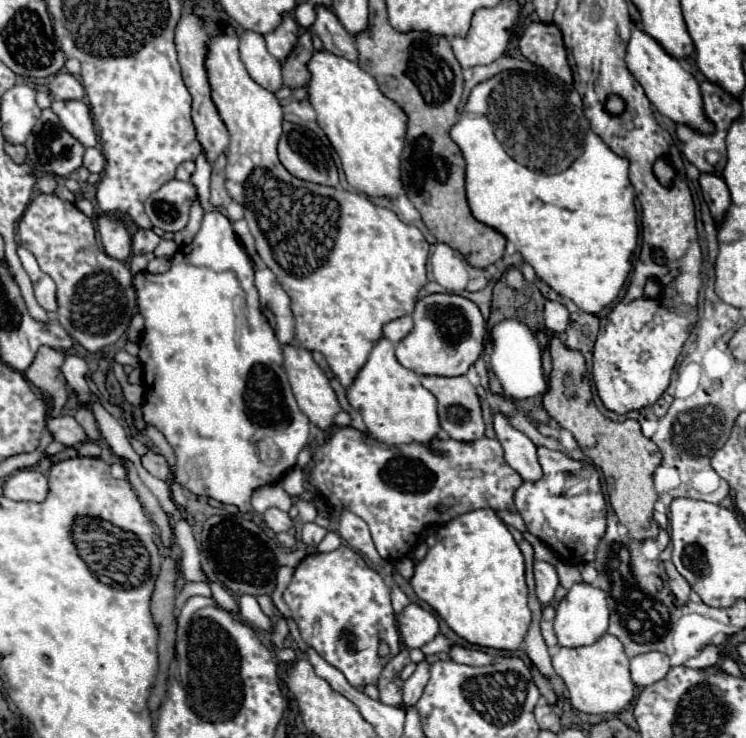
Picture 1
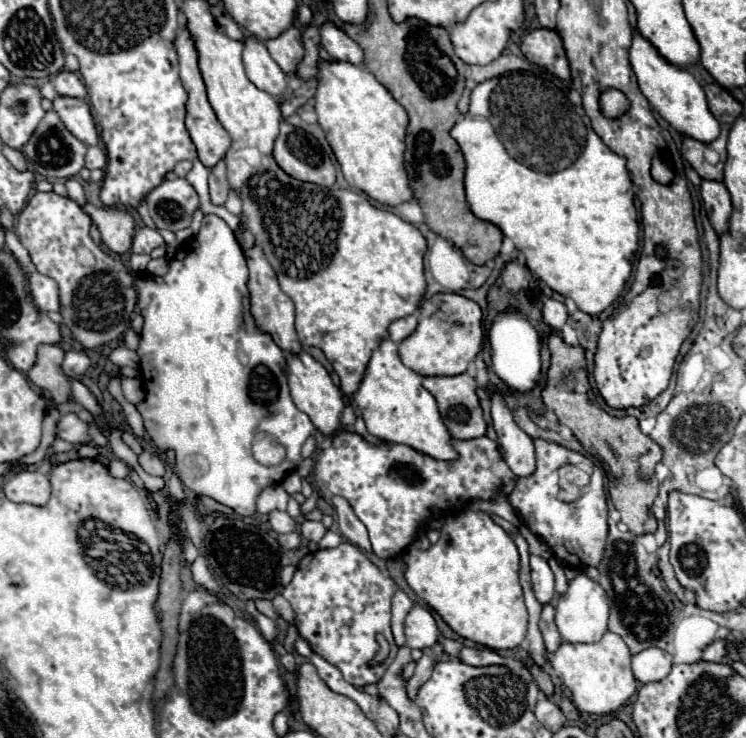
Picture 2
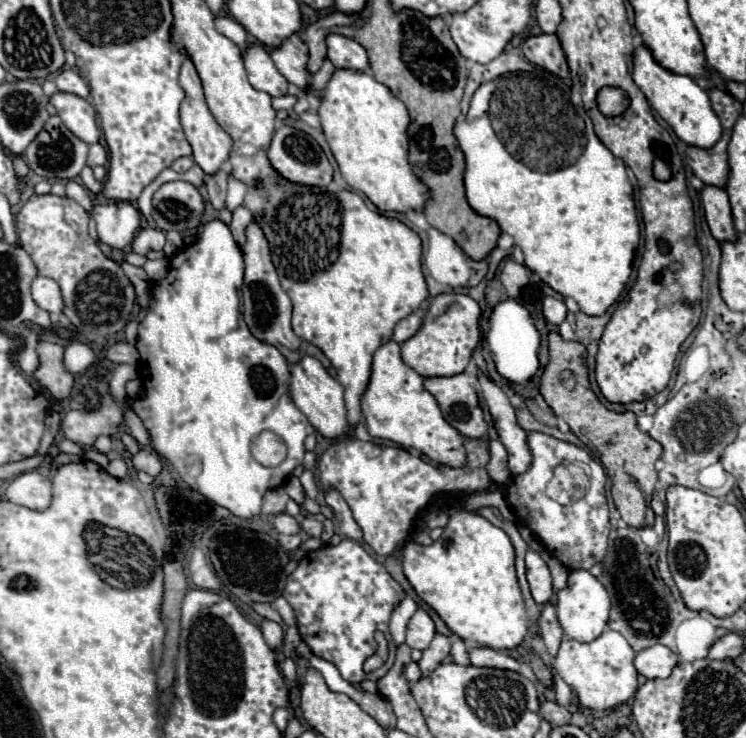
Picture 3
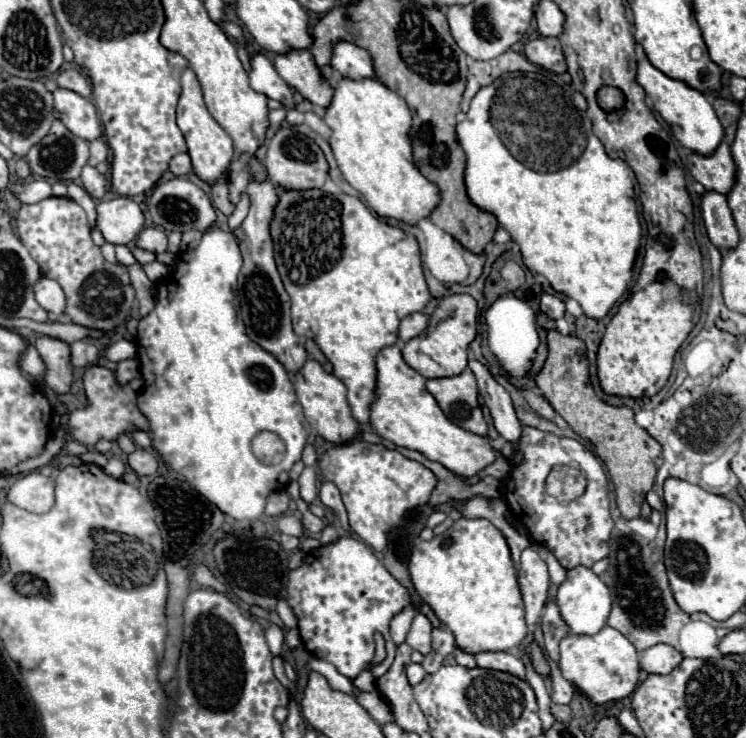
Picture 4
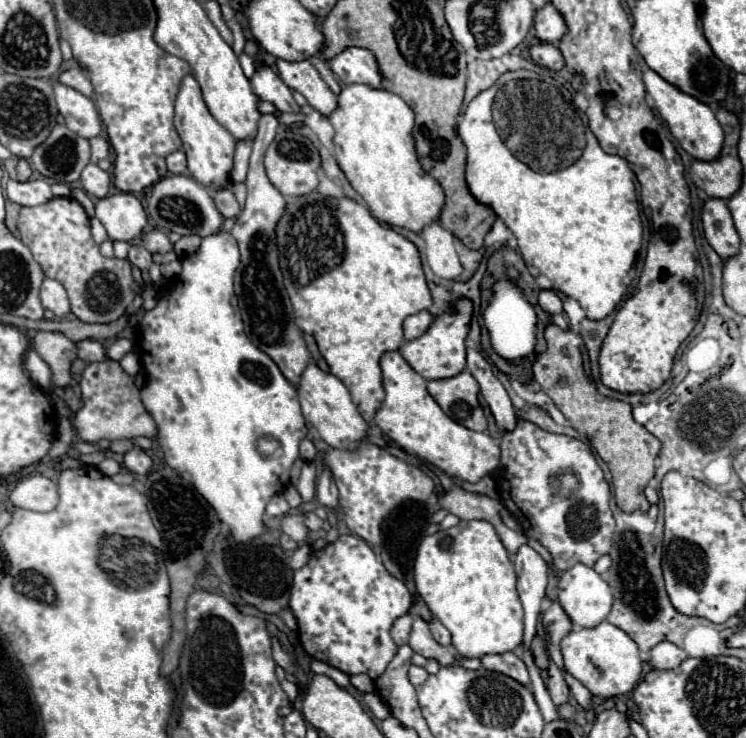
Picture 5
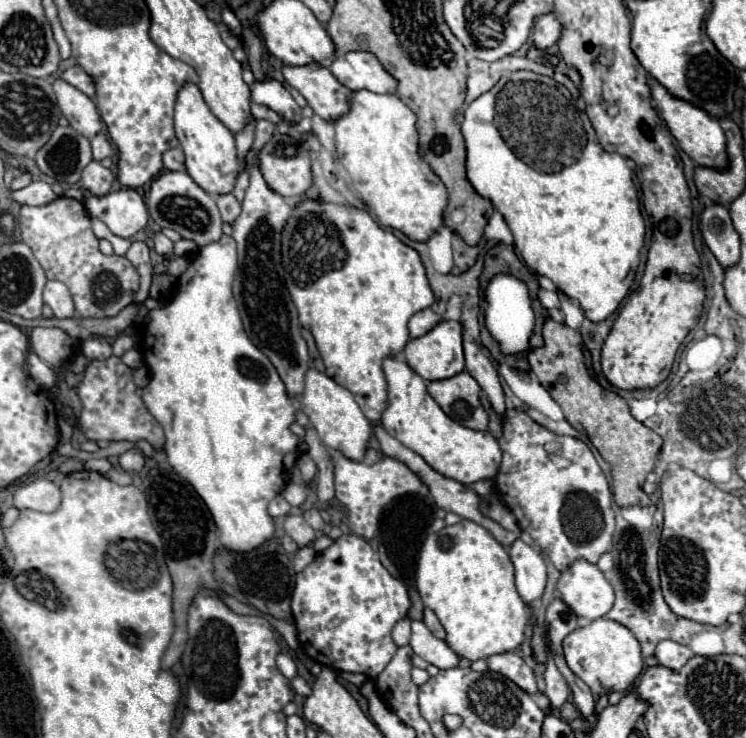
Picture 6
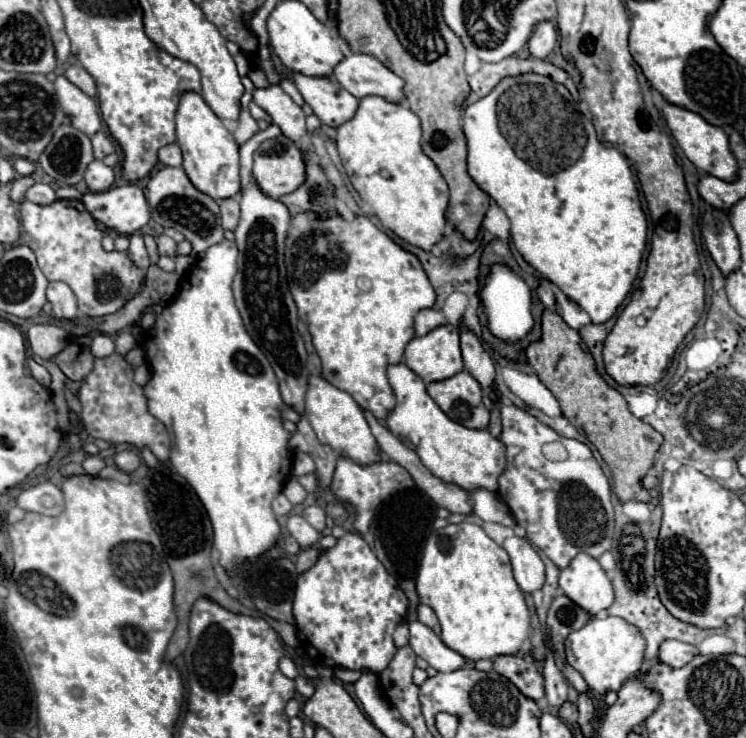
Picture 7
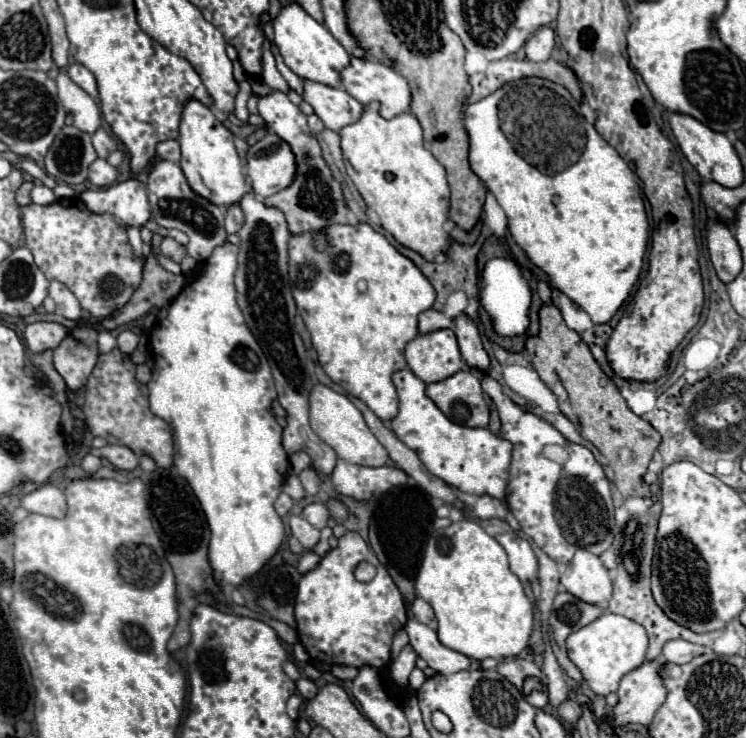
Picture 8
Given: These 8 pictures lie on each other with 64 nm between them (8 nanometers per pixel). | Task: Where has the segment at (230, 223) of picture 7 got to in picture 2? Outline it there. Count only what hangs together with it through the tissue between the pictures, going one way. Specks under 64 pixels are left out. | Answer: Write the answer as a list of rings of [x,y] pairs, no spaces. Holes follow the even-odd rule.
[[[218,162],[212,170],[210,170],[210,178],[208,178],[208,184],[210,184],[210,200],[212,204],[216,206],[222,206],[228,198],[228,180],[226,180],[226,166],[224,162]]]

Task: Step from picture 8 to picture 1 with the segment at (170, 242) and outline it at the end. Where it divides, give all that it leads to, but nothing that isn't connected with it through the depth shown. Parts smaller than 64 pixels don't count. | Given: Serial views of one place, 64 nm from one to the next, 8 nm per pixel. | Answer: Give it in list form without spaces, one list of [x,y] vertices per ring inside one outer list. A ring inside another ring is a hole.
[[[140,228],[138,232],[134,232],[132,236],[132,252],[134,254],[148,254],[154,252],[154,248],[160,244],[160,236],[154,234],[154,230],[144,230]]]

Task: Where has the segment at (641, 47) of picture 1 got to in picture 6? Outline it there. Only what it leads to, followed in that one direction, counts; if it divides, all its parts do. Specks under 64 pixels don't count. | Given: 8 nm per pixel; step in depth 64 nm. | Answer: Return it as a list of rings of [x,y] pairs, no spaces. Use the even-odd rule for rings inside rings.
[[[656,80],[650,82],[652,88],[652,98],[658,104],[658,110],[662,114],[662,118],[666,120],[672,136],[676,138],[676,142],[680,144],[680,148],[700,166],[704,168],[728,168],[728,154],[726,154],[726,138],[724,138],[724,130],[720,128],[720,124],[710,118],[704,110],[692,106],[686,100],[678,100],[674,96],[668,94],[668,90],[664,86],[660,86]]]

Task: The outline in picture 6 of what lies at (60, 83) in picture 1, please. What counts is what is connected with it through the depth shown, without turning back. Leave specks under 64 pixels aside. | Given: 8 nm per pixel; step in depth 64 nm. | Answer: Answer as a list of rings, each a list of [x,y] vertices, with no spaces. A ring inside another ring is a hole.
[[[70,66],[68,70],[64,70],[62,72],[62,80],[66,80],[72,86],[76,86],[80,92],[84,92],[90,98],[94,96],[94,82],[80,66]]]

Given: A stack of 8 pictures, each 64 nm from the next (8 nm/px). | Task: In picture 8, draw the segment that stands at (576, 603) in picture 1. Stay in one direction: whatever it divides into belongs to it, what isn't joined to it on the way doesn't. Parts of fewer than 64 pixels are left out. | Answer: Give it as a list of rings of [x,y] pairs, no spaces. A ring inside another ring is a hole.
[[[580,548],[566,564],[560,582],[570,594],[588,604],[604,606],[612,596],[612,580],[608,568],[598,556],[584,548]]]

